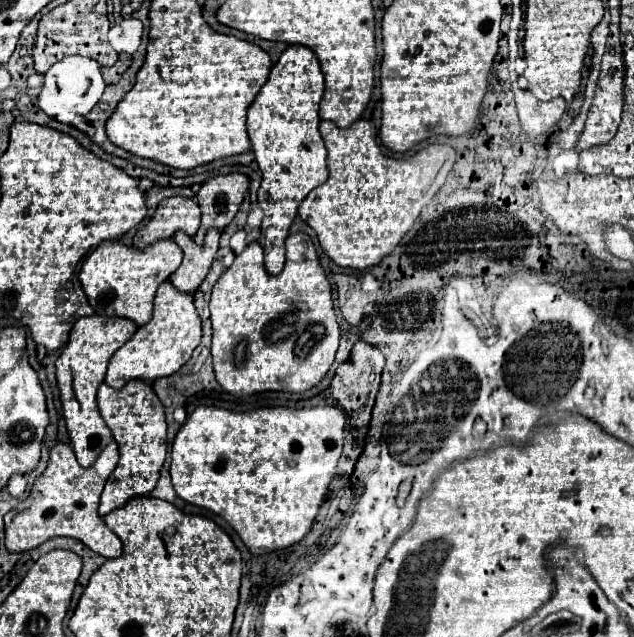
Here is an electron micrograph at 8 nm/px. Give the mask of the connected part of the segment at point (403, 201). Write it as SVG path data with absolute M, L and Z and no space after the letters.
M367 119L355 121L351 127L337 127L333 121L321 121L321 137L327 147L329 179L315 187L307 199L299 205L299 217L315 229L321 249L341 267L365 269L377 265L385 255L389 255L401 237L411 229L421 209L433 199L441 189L447 173L455 163L455 149L451 145L429 145L409 159L389 159L381 153L375 141L375 125Z

